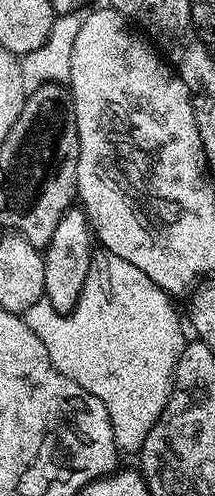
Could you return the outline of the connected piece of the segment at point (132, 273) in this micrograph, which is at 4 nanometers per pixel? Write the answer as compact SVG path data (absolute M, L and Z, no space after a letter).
M105 249L95 250L92 259L80 297L69 315L62 315L52 309L50 303L43 301L29 307L24 312L24 318L32 333L40 337L44 349L48 349L50 364L61 375L92 393L92 397L100 397L100 401L104 401L119 452L138 453L152 425L156 425L174 385L174 366L184 346L182 323L174 308L175 300L144 273L140 273L136 265L128 265L128 261Z

